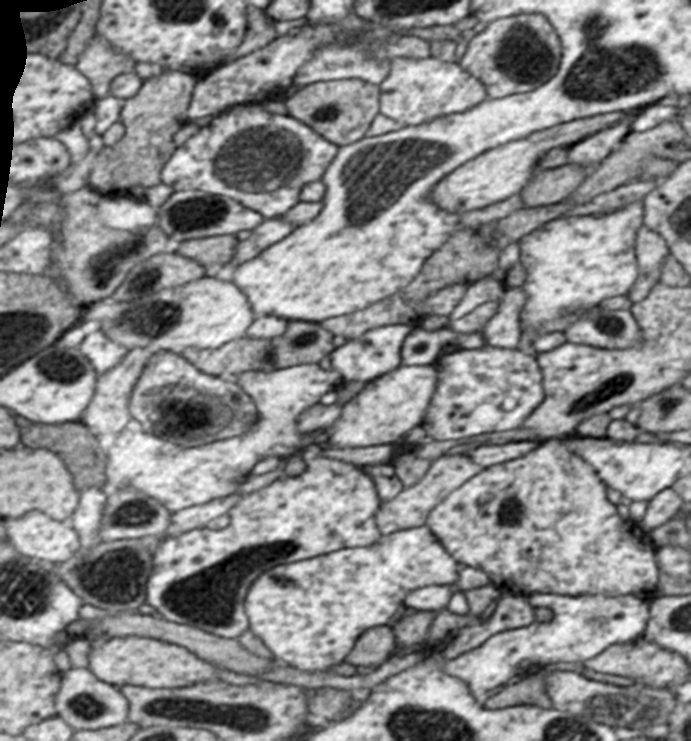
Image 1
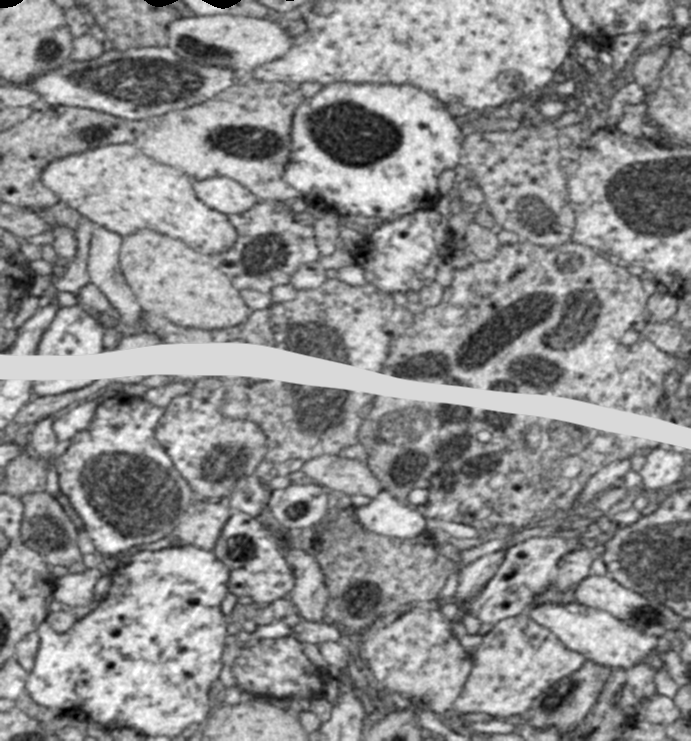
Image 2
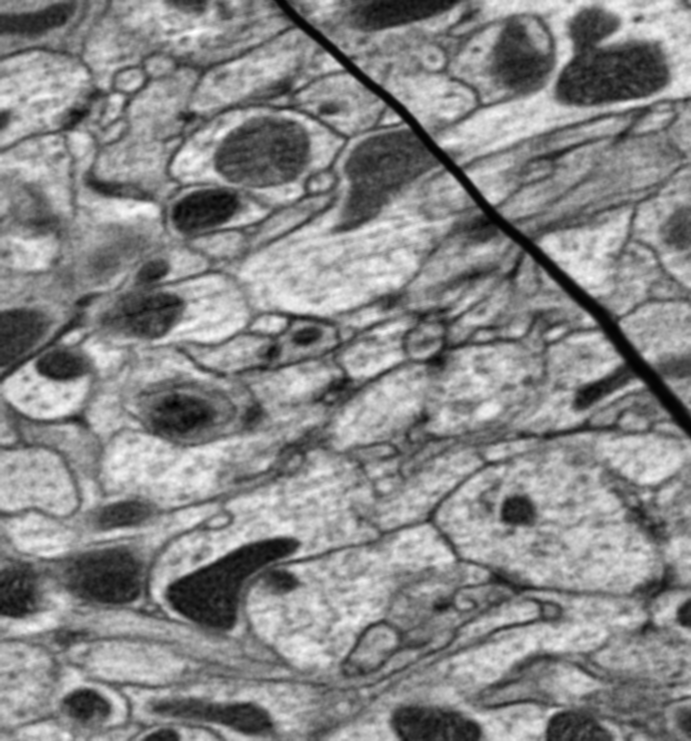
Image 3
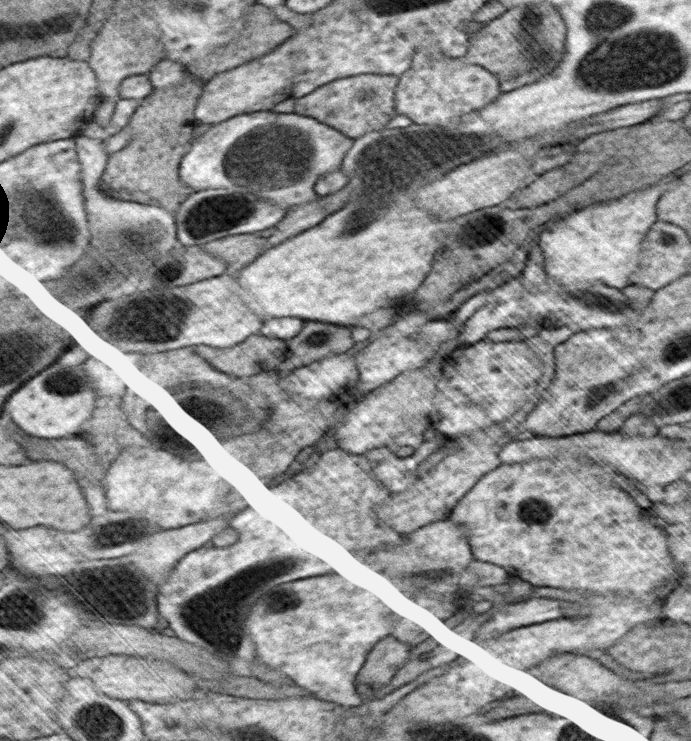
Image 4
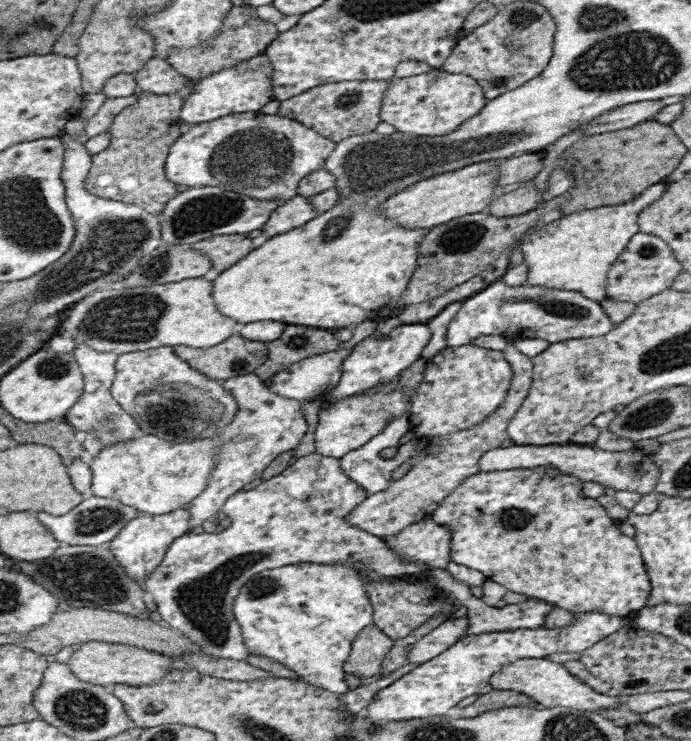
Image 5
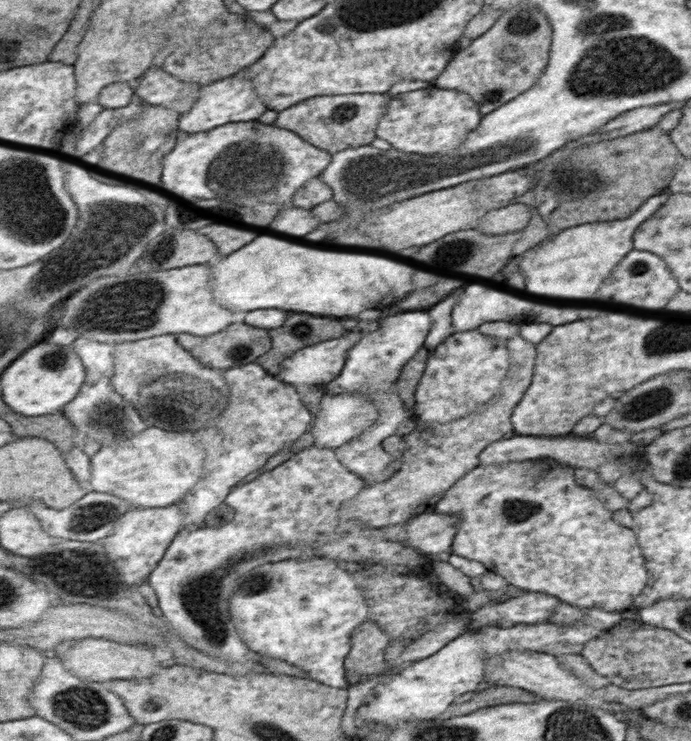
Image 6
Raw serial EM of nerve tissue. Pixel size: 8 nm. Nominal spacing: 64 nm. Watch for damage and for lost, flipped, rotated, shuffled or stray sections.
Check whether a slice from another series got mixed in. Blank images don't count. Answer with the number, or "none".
2

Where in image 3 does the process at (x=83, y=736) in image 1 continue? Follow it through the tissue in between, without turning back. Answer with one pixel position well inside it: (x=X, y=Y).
(x=115, y=739)

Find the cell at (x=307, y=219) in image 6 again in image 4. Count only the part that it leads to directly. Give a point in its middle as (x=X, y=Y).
(x=309, y=214)

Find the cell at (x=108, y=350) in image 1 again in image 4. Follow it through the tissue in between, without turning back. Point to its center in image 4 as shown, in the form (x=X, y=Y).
(x=112, y=382)

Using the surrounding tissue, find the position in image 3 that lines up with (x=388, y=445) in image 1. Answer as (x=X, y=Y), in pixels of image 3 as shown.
(x=390, y=443)

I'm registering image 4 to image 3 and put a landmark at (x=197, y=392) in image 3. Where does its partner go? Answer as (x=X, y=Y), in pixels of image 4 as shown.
(x=214, y=394)

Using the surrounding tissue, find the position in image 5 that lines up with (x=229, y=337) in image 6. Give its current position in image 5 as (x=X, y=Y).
(x=225, y=349)

